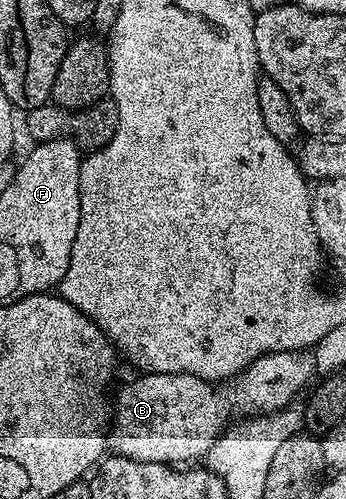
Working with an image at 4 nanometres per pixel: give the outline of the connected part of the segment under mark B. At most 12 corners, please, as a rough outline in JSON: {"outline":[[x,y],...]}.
{"outline":[[300,352],[227,384],[144,374],[114,394],[113,455],[203,459],[233,421],[293,405]]}

